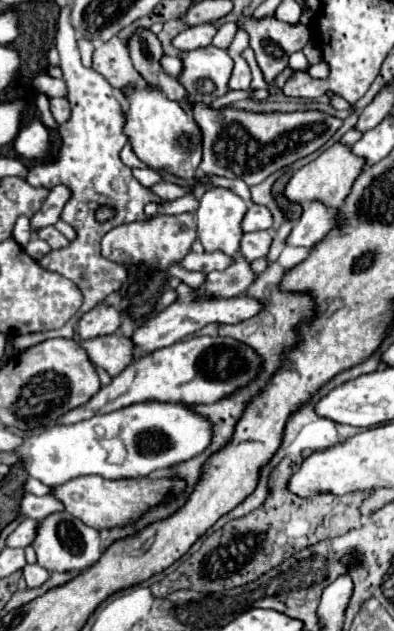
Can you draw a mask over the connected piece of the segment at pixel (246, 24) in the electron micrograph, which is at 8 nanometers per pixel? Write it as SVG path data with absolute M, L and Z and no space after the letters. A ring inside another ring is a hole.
M272 16L264 20L240 18L238 26L246 28L250 34L250 48L256 54L266 82L274 82L288 66L290 54L302 50L310 42L310 30L304 24L284 26L284 22L276 22Z

